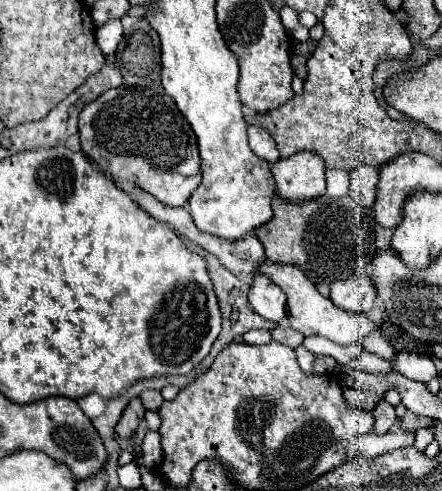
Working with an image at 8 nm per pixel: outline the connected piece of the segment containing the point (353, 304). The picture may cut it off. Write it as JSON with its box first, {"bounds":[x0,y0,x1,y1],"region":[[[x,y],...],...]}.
{"bounds":[329,276,377,316],"region":[[[355,276],[333,282],[329,298],[337,308],[365,316],[373,308],[377,294],[373,290],[373,284],[365,276]]]}

